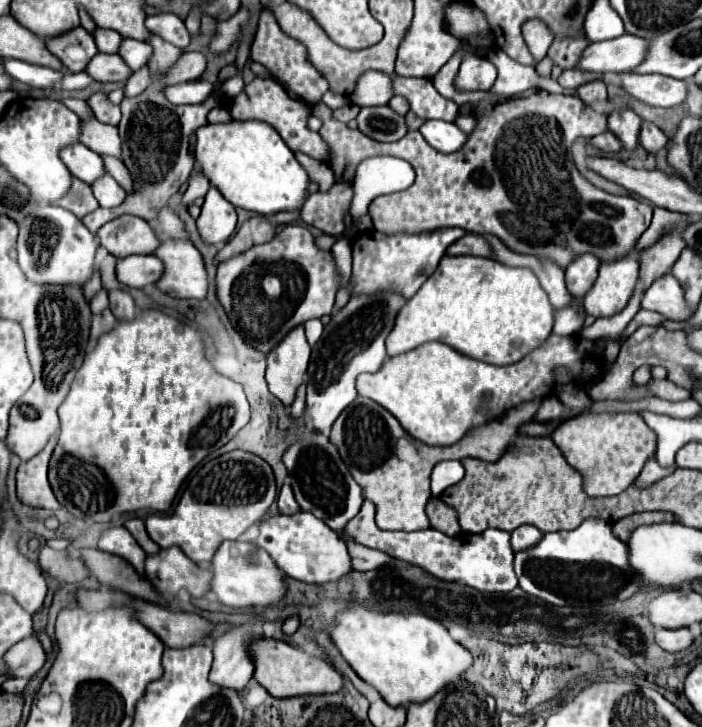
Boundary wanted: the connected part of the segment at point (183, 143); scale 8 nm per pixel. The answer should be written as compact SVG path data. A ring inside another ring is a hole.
M157 79L141 95L121 101L123 119L119 123L119 135L123 143L123 163L141 189L133 195L127 195L125 203L117 209L95 209L93 213L85 215L81 221L93 235L107 221L113 221L127 213L151 221L157 209L167 205L169 197L179 191L179 187L189 179L193 171L195 159L189 151L189 137L207 123L207 113L215 105L173 105L165 99L163 87L167 87L167 83Z

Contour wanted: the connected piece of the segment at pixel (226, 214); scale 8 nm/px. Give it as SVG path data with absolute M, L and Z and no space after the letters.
M211 187L205 195L197 227L201 237L211 245L223 245L233 235L237 227L237 213L217 187Z

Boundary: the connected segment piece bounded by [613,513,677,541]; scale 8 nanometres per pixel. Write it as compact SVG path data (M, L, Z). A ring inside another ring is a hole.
M635 513L629 517L619 519L617 523L613 523L613 533L621 539L621 541L629 541L633 529L641 527L641 525L653 525L653 523L661 523L661 521L677 521L675 515L671 513Z

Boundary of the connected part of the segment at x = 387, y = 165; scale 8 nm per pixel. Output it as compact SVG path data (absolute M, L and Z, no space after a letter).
M377 155L361 161L357 165L353 181L355 189L355 197L351 203L353 227L357 227L357 219L367 213L367 207L375 197L403 191L411 187L413 181L415 181L415 171L403 159Z

